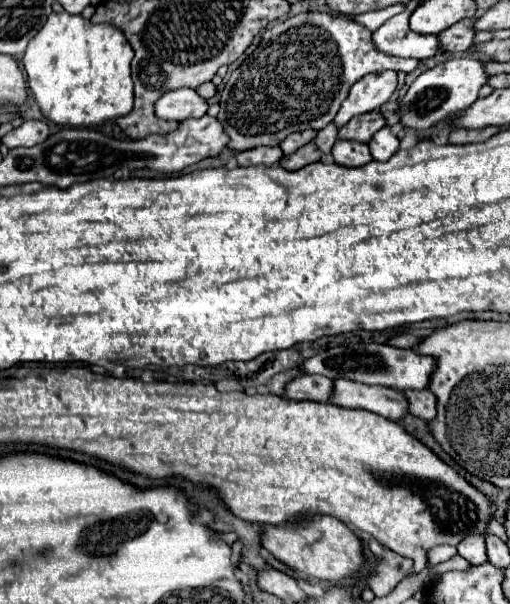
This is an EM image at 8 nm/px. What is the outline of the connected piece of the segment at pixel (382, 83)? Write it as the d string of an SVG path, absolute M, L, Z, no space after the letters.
M383 70L381 74L369 74L351 86L349 96L341 104L341 110L335 116L335 124L341 128L353 116L371 112L385 104L397 88L397 72Z

